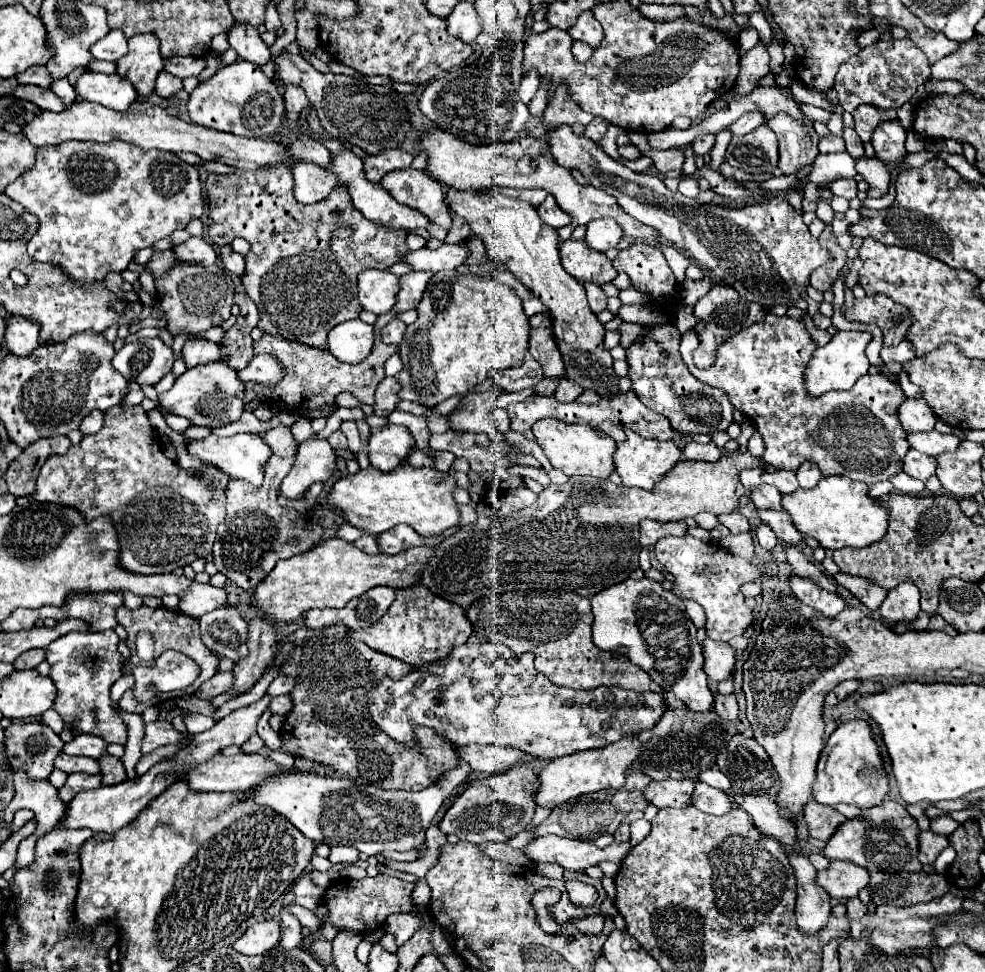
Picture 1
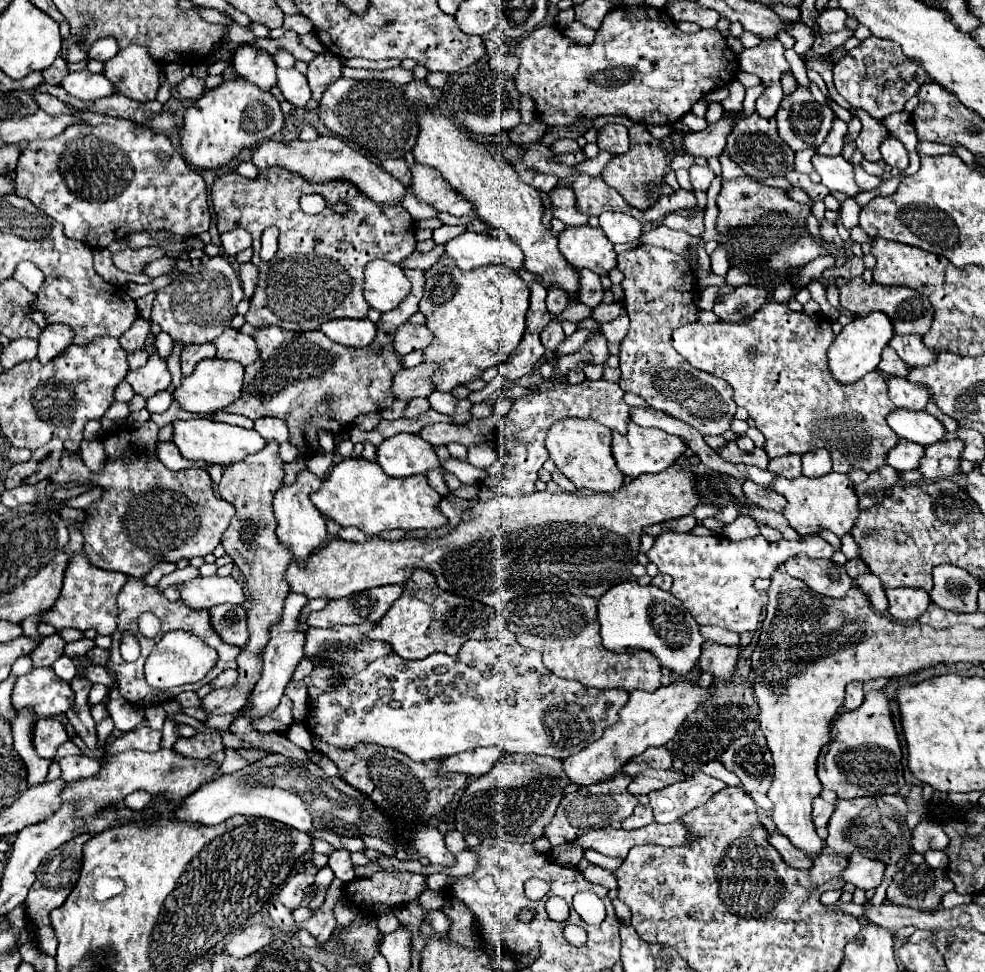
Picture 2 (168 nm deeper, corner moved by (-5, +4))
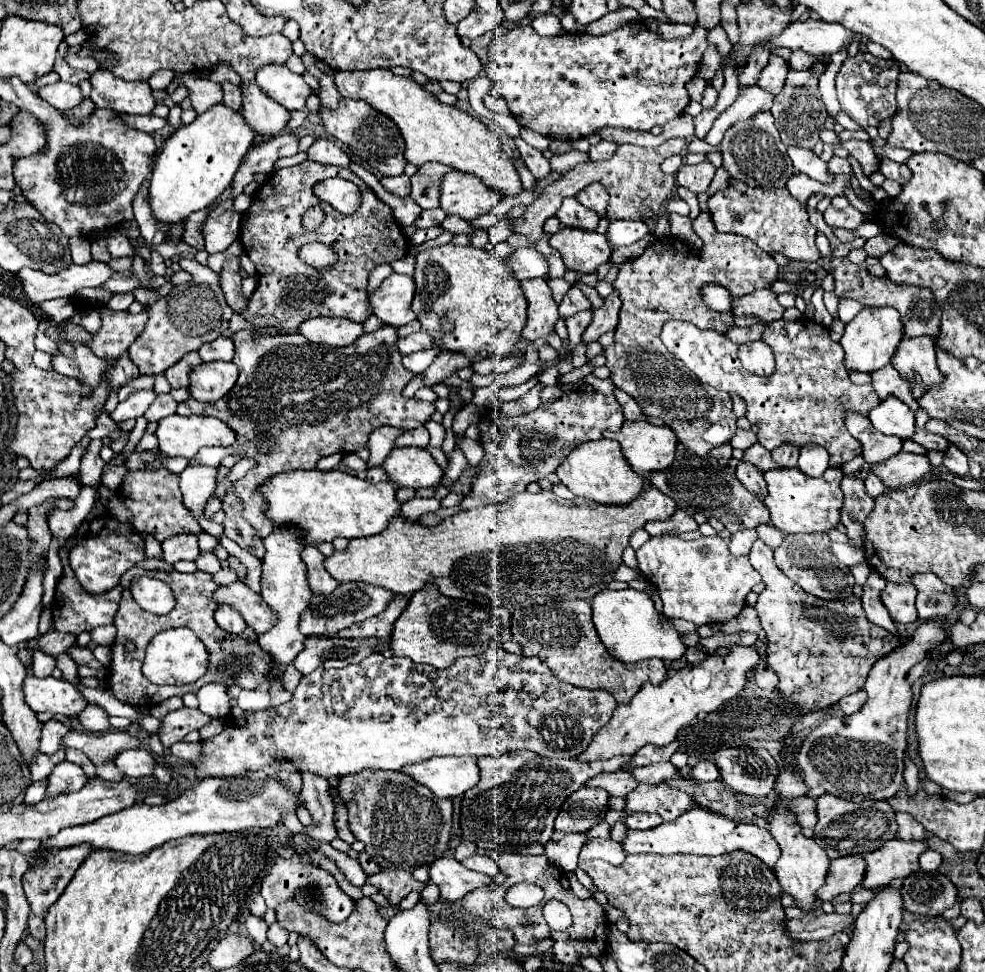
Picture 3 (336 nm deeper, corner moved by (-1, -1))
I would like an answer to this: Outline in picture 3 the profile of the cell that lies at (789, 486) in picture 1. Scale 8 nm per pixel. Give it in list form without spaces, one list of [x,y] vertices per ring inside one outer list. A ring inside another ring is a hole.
[[[781,445],[779,449],[771,451],[771,457],[777,463],[777,467],[797,467],[799,449],[791,449],[791,445]]]

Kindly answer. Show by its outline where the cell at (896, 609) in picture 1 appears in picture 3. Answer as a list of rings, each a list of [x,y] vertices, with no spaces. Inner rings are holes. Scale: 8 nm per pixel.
[[[887,583],[887,587],[881,591],[881,601],[891,613],[891,619],[901,625],[917,621],[915,597],[917,597],[917,589],[913,585]]]

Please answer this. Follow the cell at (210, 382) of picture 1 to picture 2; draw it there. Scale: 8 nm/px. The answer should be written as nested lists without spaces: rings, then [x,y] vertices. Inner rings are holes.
[[[209,358],[209,360],[199,362],[191,376],[183,378],[183,384],[173,392],[173,398],[187,412],[207,414],[207,412],[221,410],[227,404],[233,404],[239,398],[239,394],[241,394],[241,384],[243,384],[243,366],[239,362]]]

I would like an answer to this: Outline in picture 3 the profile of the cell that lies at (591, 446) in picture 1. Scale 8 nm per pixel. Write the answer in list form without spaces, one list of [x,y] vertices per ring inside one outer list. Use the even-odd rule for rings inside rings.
[[[599,439],[599,441],[585,441],[583,445],[575,447],[557,467],[559,481],[573,491],[577,497],[587,497],[599,503],[629,503],[643,491],[643,477],[631,473],[627,461],[623,461],[621,447],[617,441]]]

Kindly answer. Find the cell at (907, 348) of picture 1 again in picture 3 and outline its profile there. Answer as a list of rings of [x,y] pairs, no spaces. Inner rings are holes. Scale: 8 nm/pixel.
[[[931,337],[901,339],[891,365],[907,377],[911,383],[925,383],[927,389],[941,381],[941,373],[935,363],[935,343]]]

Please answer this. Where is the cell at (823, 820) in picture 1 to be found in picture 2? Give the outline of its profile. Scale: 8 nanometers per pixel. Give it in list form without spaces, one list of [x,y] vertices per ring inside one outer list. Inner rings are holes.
[[[817,796],[815,800],[813,800],[813,824],[819,828],[819,826],[827,826],[827,822],[829,822],[829,818],[831,818],[831,814],[833,814],[833,810],[835,810],[835,806],[833,804],[829,804],[829,802],[825,802],[821,796]]]

